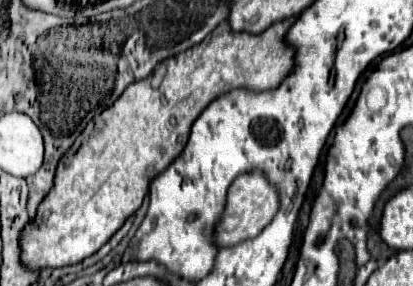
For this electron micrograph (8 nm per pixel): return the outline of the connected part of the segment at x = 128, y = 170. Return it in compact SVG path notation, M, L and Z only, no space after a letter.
M299 16L277 22L261 34L235 32L225 20L201 44L165 60L161 76L159 70L155 70L149 78L133 82L113 106L109 106L87 124L87 128L79 136L79 142L75 142L73 148L69 148L59 160L51 192L39 204L37 216L21 232L21 264L29 270L43 270L79 264L85 258L93 256L125 224L125 220L139 210L145 194L149 192L151 180L181 154L181 142L185 144L185 140L189 138L193 122L217 96L233 88L271 90L281 86L281 82L295 68L297 52L287 42L287 32L297 22L297 18Z

